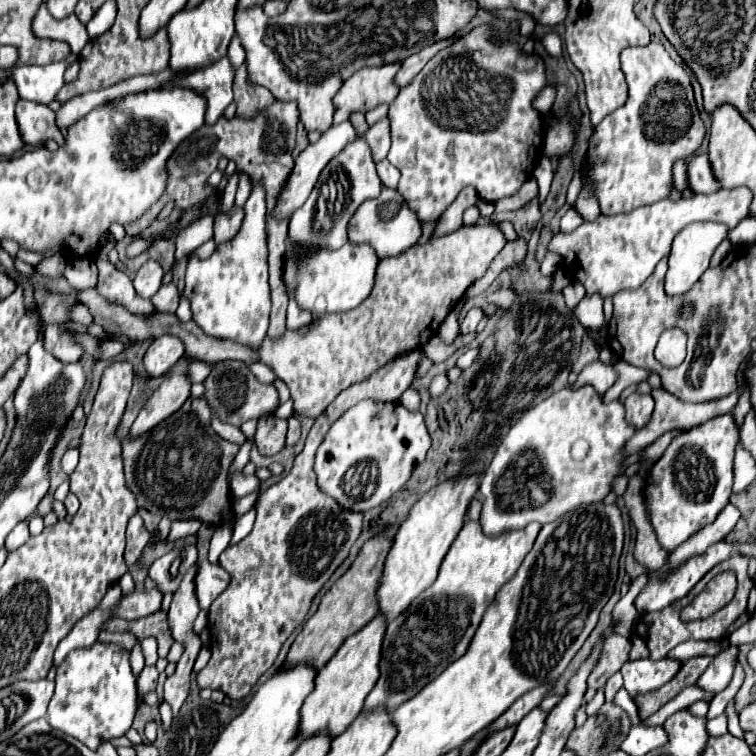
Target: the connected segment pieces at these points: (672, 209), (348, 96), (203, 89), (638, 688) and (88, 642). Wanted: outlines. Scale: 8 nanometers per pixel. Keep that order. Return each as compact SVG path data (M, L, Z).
M737 187L719 189L711 195L695 195L691 199L667 199L613 217L599 215L597 221L581 223L579 229L571 233L555 235L549 243L549 251L565 259L565 269L585 285L587 295L615 295L623 289L637 289L653 273L659 259L669 255L671 241L679 229L695 221L715 221L735 229L741 219L751 215L751 199L753 193L747 187Z
M397 61L385 63L381 67L363 67L357 73L353 73L333 97L335 105L333 125L347 121L353 111L367 113L379 103L387 105L393 103L393 99L399 93L399 87L395 83L395 73L399 71L399 67L401 63Z
M227 57L219 59L215 65L207 65L171 85L173 87L187 87L193 89L201 95L207 97L207 115L205 123L213 125L225 111L225 107L233 101L233 79L235 79L235 69Z
M659 659L659 661L629 661L621 667L623 687L632 699L641 693L651 693L671 681L681 669L681 661L675 659Z
M113 583L103 601L99 603L97 609L93 609L89 615L85 615L73 629L71 633L59 643L57 651L55 651L55 659L53 659L53 665L57 667L59 663L63 663L63 659L67 657L69 651L75 651L75 649L81 649L81 647L91 647L97 639L97 635L101 633L101 623L105 619L111 619L111 607L115 601L119 601L121 597L121 587L119 583Z

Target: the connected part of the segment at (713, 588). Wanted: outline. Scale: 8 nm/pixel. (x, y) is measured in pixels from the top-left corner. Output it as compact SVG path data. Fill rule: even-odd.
M724 571L715 576L707 587L681 611L683 621L705 619L723 609L735 595L737 579L733 571Z

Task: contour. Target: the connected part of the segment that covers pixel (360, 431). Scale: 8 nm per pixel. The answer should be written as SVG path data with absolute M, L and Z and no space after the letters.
M361 401L343 413L325 435L315 455L319 489L333 497L343 509L365 513L395 495L425 459L431 447L423 415L399 403Z

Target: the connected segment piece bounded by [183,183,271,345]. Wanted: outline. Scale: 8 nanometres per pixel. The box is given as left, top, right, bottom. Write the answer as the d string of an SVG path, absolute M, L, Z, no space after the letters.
M253 183L251 197L245 203L245 221L241 231L233 241L221 243L219 249L209 259L191 257L185 273L185 291L183 296L191 303L193 321L203 329L205 335L217 339L231 339L243 345L259 345L269 327L271 295L267 283L267 233L265 233L265 189L261 183Z

